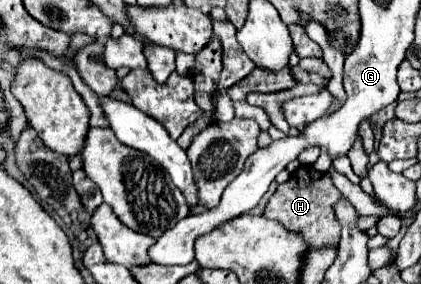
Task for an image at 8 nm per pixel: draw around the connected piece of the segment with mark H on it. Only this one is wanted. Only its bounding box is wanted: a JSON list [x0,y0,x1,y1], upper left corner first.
[265,169,341,249]

